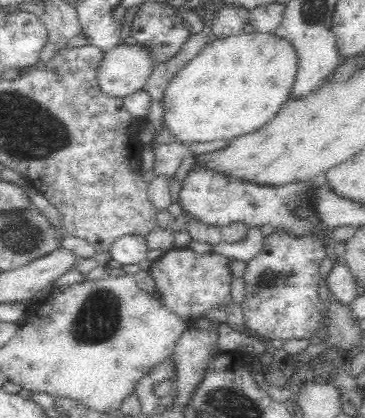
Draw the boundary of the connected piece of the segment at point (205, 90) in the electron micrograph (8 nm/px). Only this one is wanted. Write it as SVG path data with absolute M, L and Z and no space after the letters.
M241 32L216 38L205 44L171 79L161 100L164 104L165 126L170 128L177 142L186 145L193 141L232 140L243 133L251 133L271 121L292 97L299 64L299 52L293 42L275 32Z

